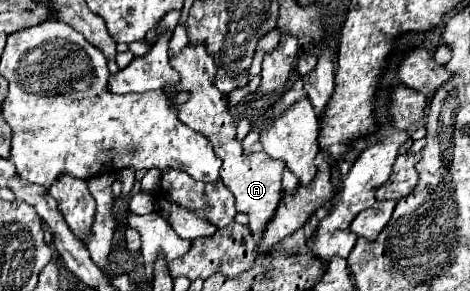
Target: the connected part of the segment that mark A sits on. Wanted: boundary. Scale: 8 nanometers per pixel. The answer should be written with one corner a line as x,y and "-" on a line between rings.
188,44
182,48
176,56
170,56
170,62
174,70
180,74
180,84
168,92
168,98
172,100
180,90
190,90
190,100
182,106
180,110
180,120
190,126
192,130
206,134
206,138
212,142
216,156
222,160
220,168
220,178
228,186
228,190
236,198
236,210
246,212
250,216
250,230
256,242
260,244
260,238
264,236
264,226
272,220
272,214
276,212
276,206
280,204
280,198
284,196
282,190
282,172
284,172
284,162
268,158
264,152
256,154
244,154
242,142
236,138
236,120
232,116
232,108
228,104
228,96
224,96
216,86
214,86
214,76
216,76
216,64
212,62
212,56
206,54
204,46
194,46

